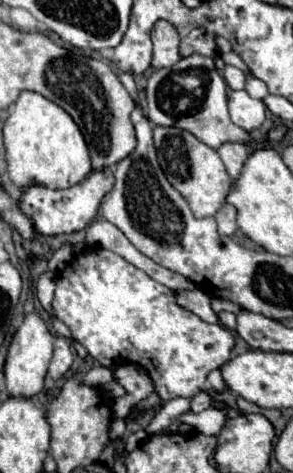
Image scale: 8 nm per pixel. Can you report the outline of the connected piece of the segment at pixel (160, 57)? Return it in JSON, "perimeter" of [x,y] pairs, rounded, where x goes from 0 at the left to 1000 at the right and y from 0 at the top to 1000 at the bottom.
{"perimeter":[[[536,44],[522,57],[522,70],[515,70],[515,82],[522,82],[522,129],[515,129],[515,137],[529,146],[597,137],[618,125],[611,74],[584,49]]]}

